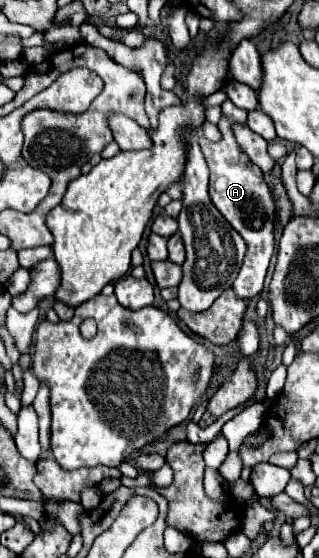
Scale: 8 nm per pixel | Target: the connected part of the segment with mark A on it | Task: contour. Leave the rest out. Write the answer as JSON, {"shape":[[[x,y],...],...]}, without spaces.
{"shape":[[[230,100],[222,104],[222,118],[218,122],[222,138],[220,142],[204,142],[200,140],[202,154],[210,168],[210,198],[218,212],[228,220],[228,224],[244,238],[248,250],[246,260],[240,268],[240,274],[234,282],[234,292],[242,300],[250,300],[262,292],[266,270],[270,264],[270,256],[274,252],[274,226],[276,226],[276,212],[274,200],[270,196],[268,184],[264,180],[264,172],[250,162],[250,158],[238,148],[234,134],[230,130],[232,122],[246,122],[246,110],[236,108]]]}

